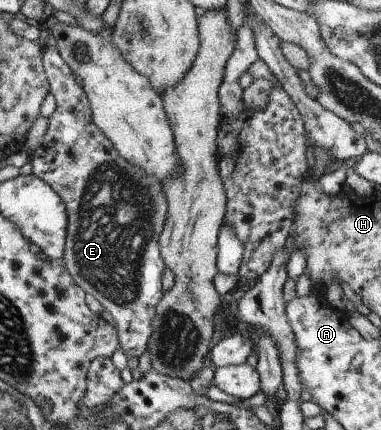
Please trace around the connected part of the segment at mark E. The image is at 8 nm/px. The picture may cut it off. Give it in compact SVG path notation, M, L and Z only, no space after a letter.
M52 41L41 47L41 50L42 67L48 92L55 100L55 109L48 116L41 144L29 154L32 174L57 193L66 210L66 235L60 261L62 266L84 293L91 294L111 314L118 336L118 347L126 358L139 358L146 350L155 305L164 292L160 282L165 268L157 246L157 237L163 228L167 208L161 182L125 162L92 123L86 94L75 82L71 69L63 62Z

